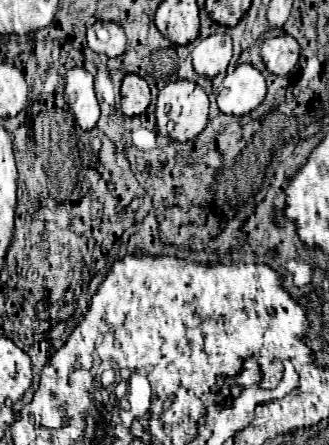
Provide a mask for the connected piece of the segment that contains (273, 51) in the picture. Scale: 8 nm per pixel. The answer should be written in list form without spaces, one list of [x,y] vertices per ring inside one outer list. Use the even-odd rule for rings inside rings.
[[[288,34],[268,38],[260,46],[260,56],[262,56],[268,72],[272,72],[276,76],[288,76],[298,62],[298,54],[300,54],[300,46]]]

